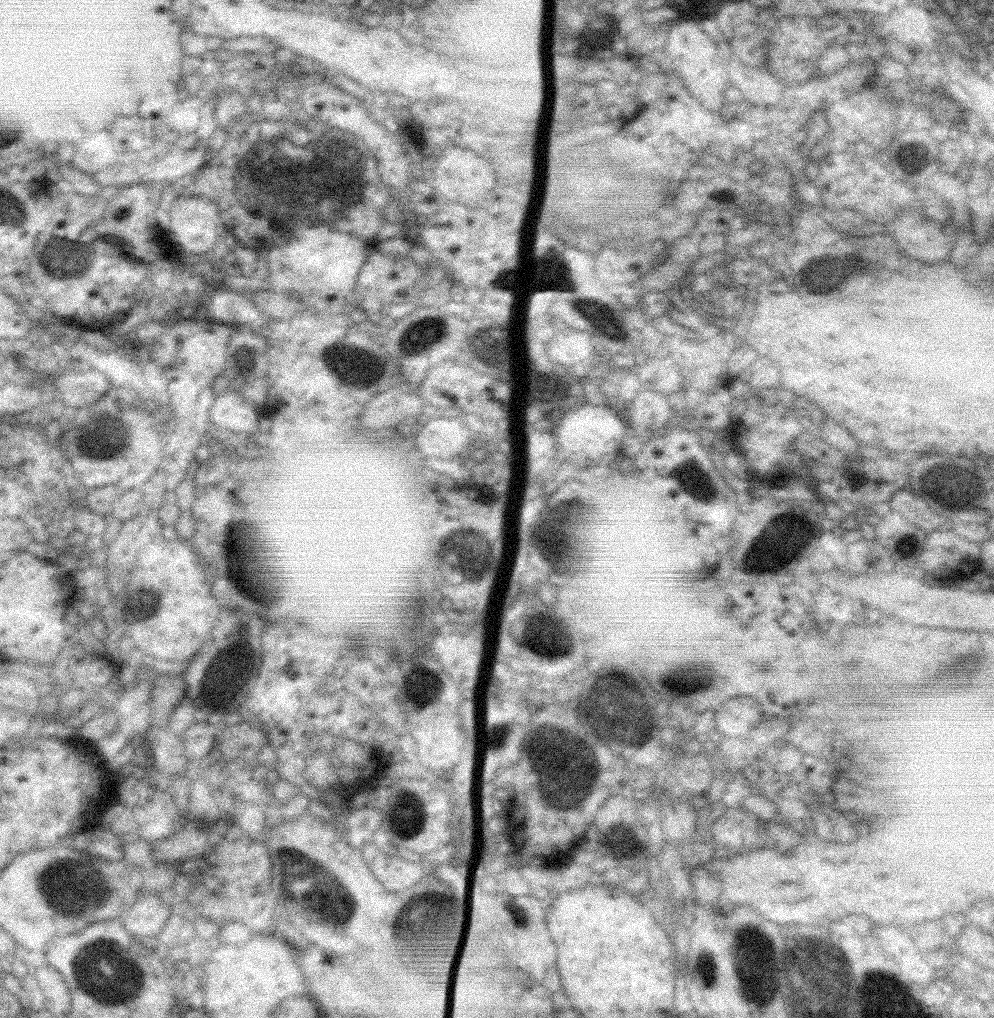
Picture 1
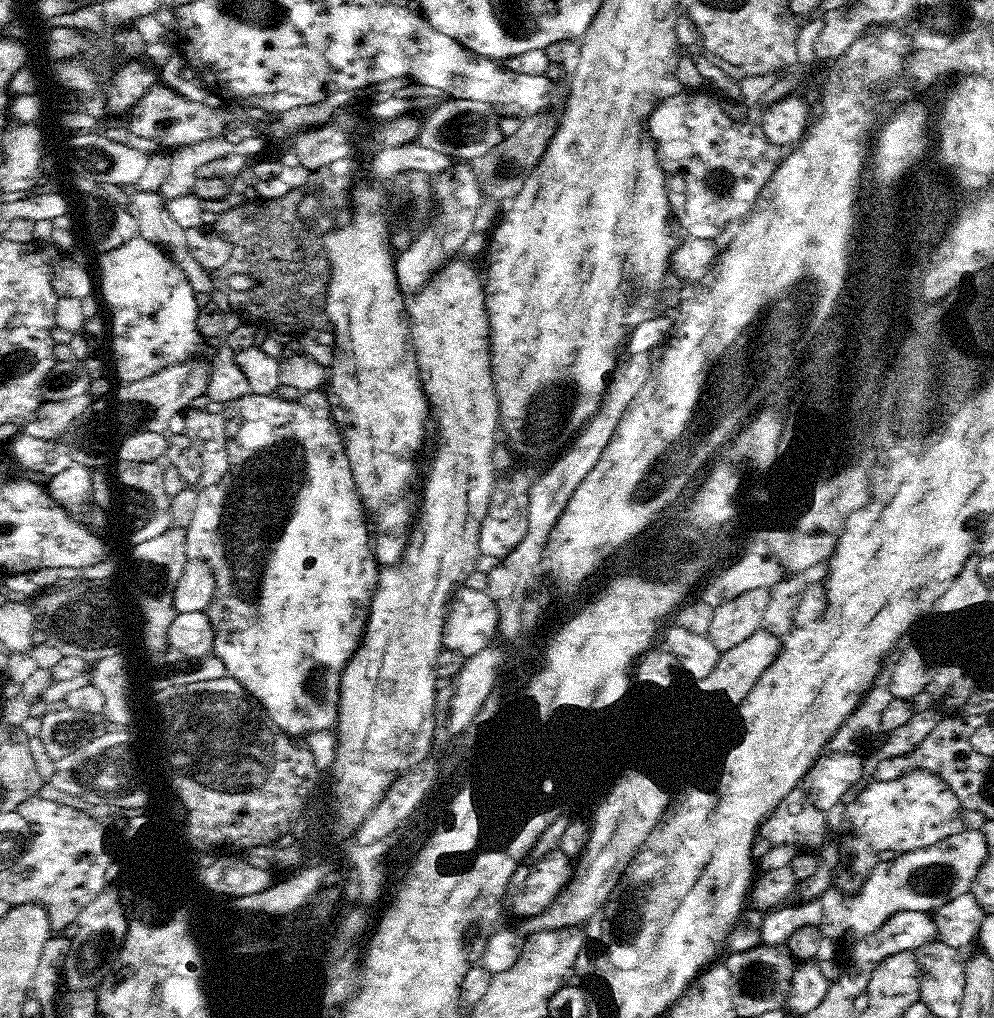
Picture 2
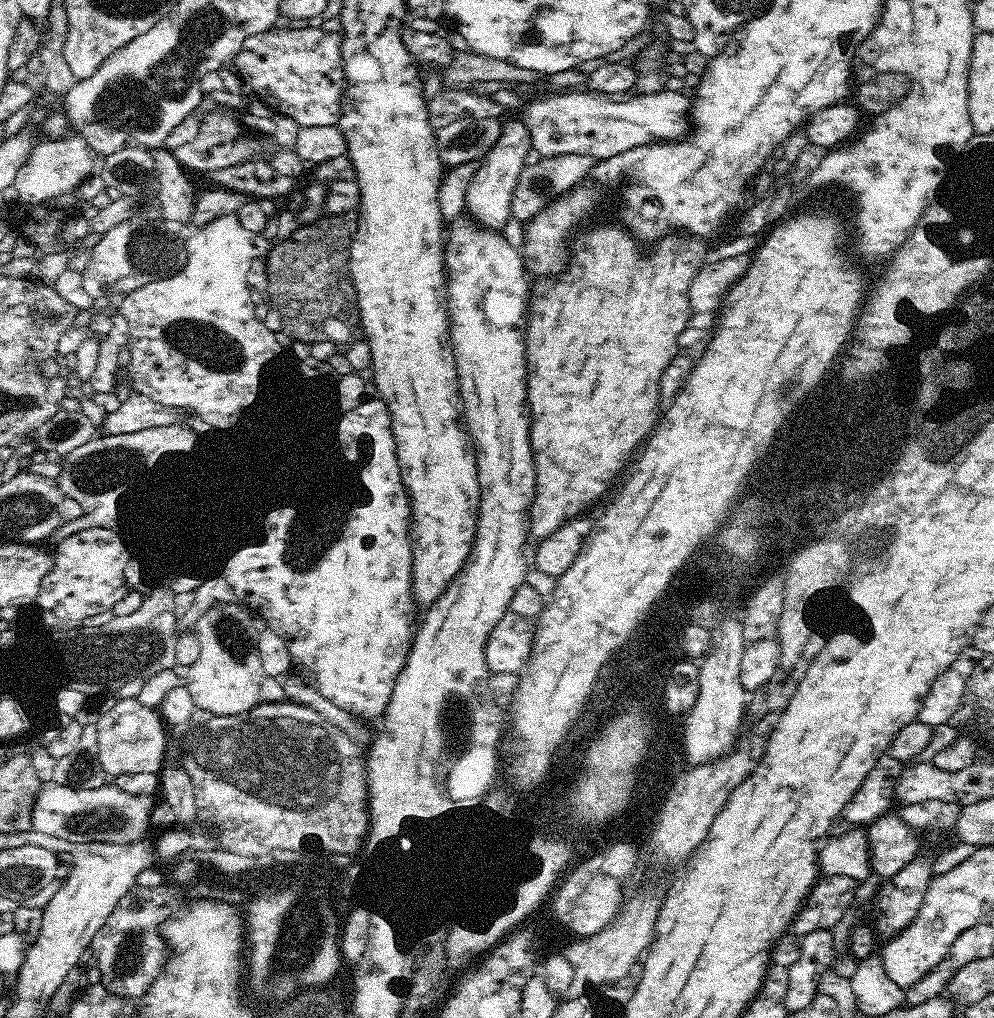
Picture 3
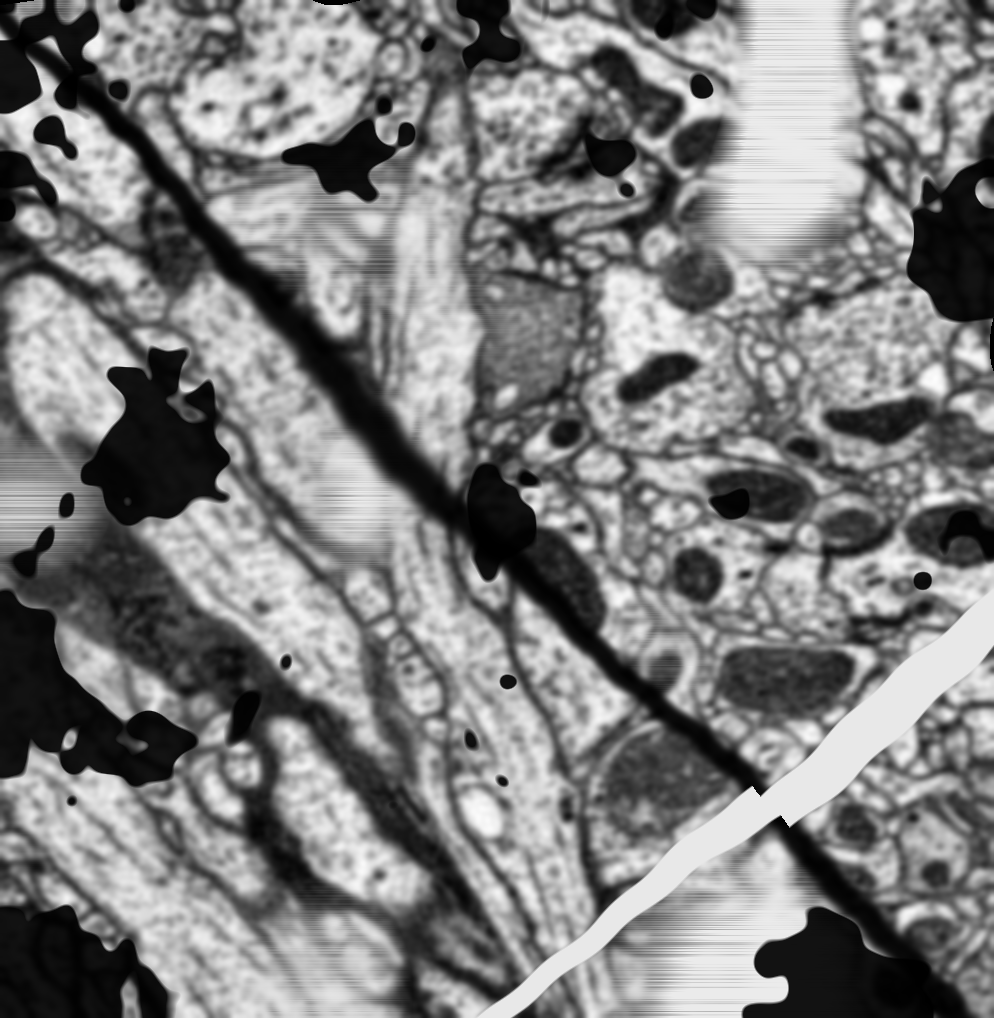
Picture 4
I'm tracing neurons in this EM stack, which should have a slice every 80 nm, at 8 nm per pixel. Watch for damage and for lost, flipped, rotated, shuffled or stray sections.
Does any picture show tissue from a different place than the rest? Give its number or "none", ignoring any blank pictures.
1

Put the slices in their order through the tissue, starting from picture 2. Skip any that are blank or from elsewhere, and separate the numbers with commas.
2, 4, 3

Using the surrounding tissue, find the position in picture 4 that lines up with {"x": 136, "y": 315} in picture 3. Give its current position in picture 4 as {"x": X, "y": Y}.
{"x": 720, "y": 342}

